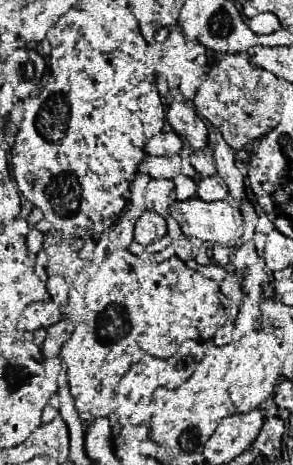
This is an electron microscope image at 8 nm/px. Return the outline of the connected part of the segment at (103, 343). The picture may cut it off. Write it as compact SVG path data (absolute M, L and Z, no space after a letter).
M115 249L115 253L107 253L99 267L87 277L83 285L83 299L85 307L77 319L77 327L61 347L61 361L69 391L83 421L97 417L107 419L111 415L111 397L115 395L115 385L145 355L159 359L173 357L181 341L193 339L207 343L227 323L227 309L217 283L197 271L191 271L179 257L171 257L163 263L149 263L127 249Z

